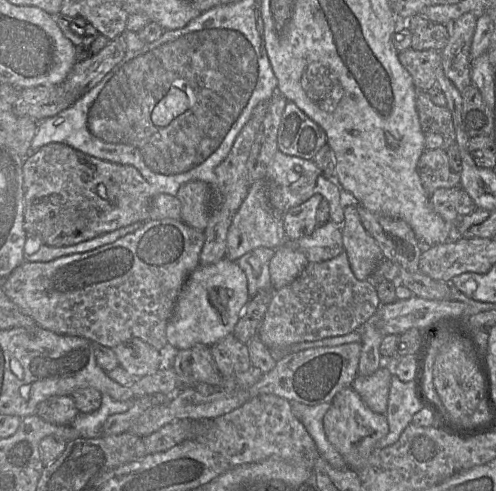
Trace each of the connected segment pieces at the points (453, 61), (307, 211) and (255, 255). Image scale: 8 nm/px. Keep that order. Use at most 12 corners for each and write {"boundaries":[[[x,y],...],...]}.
{"boundaries":[[[479,13],[449,25],[440,51],[445,76],[462,92],[471,84],[470,47]],[[314,194],[283,215],[288,240],[310,236],[323,199]],[[259,247],[236,260],[249,297],[272,288],[269,264],[275,249]]]}

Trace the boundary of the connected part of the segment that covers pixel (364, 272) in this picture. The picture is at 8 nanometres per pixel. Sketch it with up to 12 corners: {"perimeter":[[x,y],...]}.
{"perimeter":[[347,203],[343,248],[358,280],[367,280],[384,258],[363,227],[358,203]]}

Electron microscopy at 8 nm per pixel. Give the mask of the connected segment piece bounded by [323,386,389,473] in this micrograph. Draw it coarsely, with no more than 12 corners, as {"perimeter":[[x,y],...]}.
{"perimeter":[[351,386],[323,417],[346,467],[366,466],[389,431]]}

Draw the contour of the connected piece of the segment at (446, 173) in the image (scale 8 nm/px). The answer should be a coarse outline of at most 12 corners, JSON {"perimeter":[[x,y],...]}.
{"perimeter":[[426,149],[417,163],[430,195],[460,186],[446,150]]}

